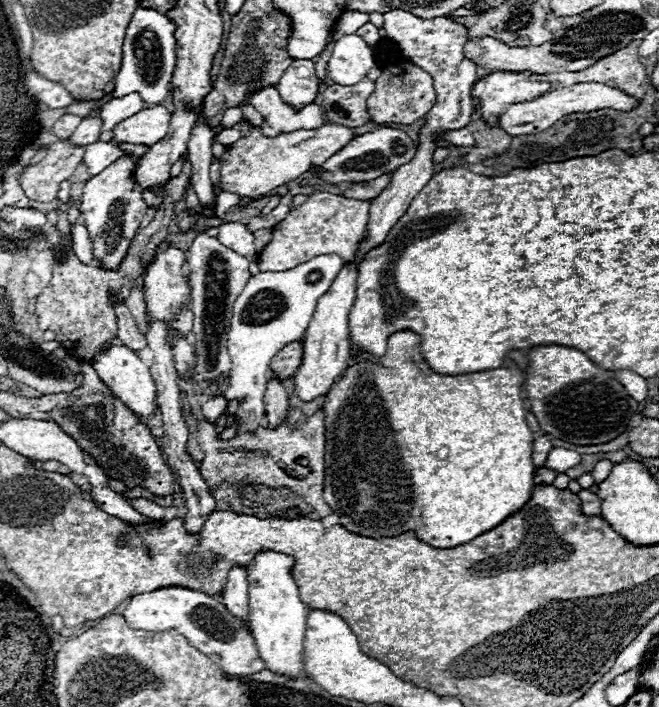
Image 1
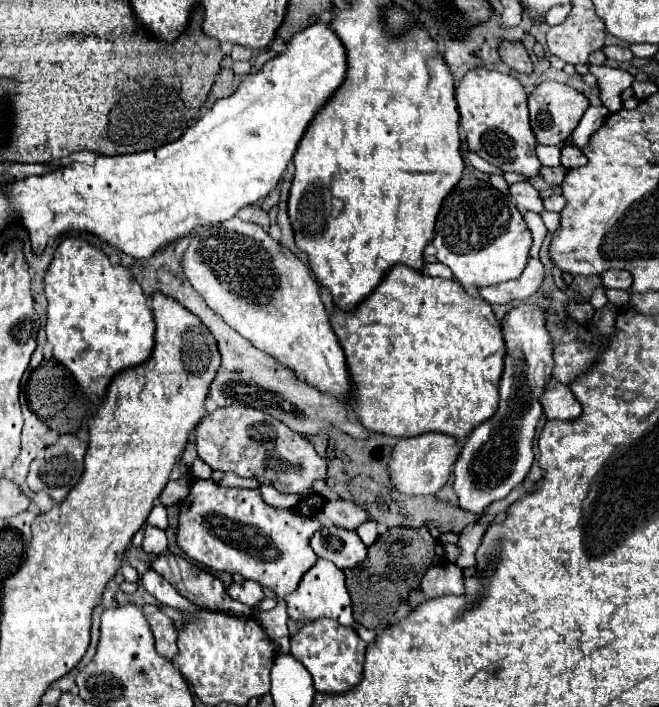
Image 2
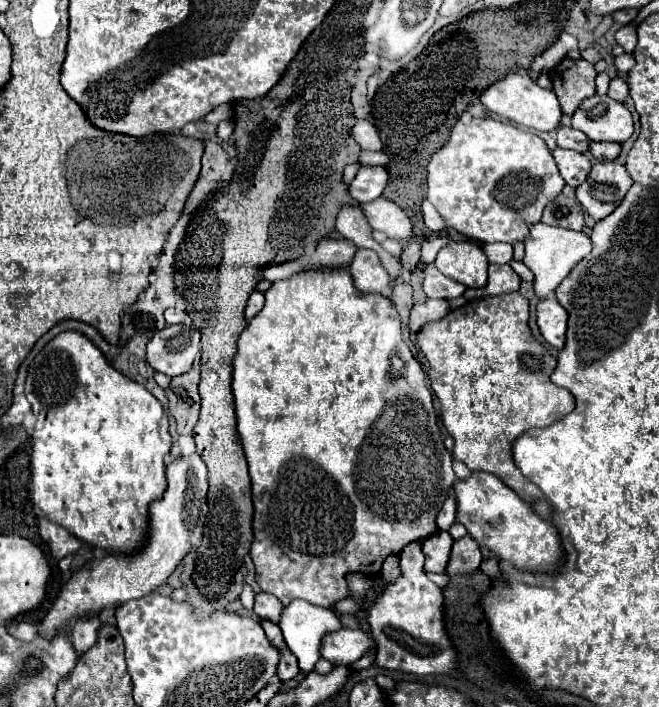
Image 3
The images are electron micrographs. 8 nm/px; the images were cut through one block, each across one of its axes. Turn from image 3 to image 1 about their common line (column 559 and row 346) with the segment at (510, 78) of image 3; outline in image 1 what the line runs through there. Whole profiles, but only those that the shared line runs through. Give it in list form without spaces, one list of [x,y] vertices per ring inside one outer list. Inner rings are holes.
[[[106,344],[104,352],[96,354],[94,358],[94,368],[100,376],[100,380],[112,390],[112,394],[122,400],[134,414],[146,416],[154,412],[154,398],[156,398],[156,386],[150,376],[150,370],[142,364],[142,360],[136,356],[134,350],[128,346],[116,346],[116,344]]]

